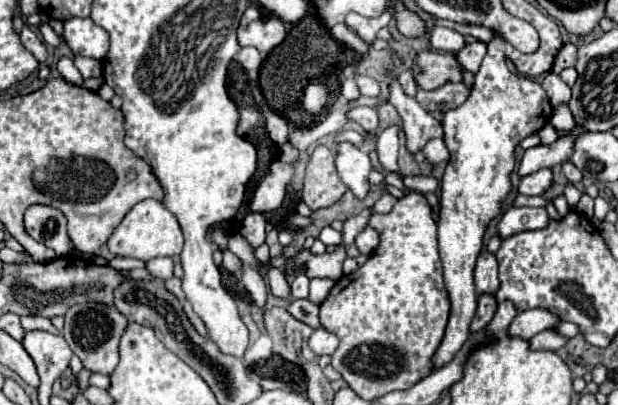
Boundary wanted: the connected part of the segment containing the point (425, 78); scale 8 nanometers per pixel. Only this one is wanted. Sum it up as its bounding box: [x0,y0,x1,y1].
[413,50,461,90]

